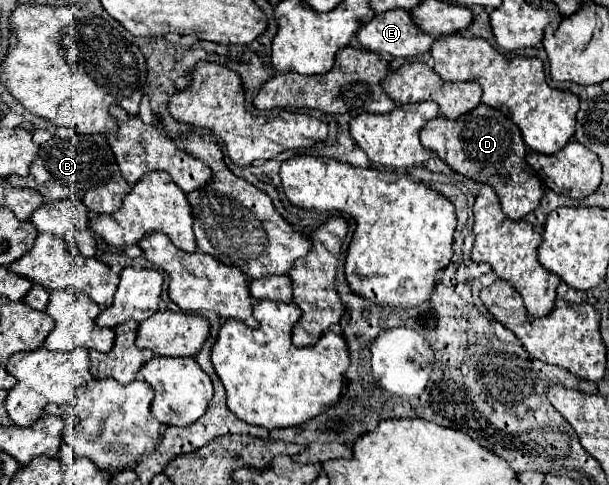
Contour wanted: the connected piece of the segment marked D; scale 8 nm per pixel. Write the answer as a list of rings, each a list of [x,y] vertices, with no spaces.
[[[479,104],[475,110],[469,110],[457,120],[435,116],[421,130],[421,142],[423,146],[435,150],[437,156],[443,158],[455,172],[493,186],[507,218],[521,220],[539,206],[545,188],[539,176],[525,162],[527,146],[521,138],[519,126],[513,124],[501,110]]]

